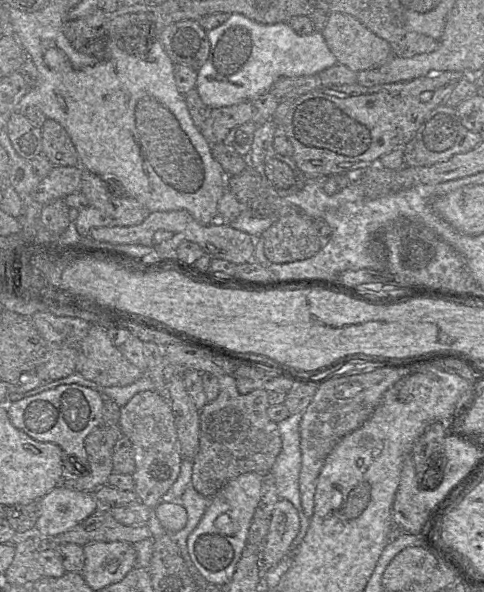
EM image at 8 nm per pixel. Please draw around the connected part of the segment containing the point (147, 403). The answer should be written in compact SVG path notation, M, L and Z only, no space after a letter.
M155 390L137 393L127 404L121 407L119 427L122 436L126 436L131 441L134 450L135 471L132 476L135 483L135 493L140 502L155 509L168 495L169 490L178 478L182 463L175 418L168 398L164 393Z

